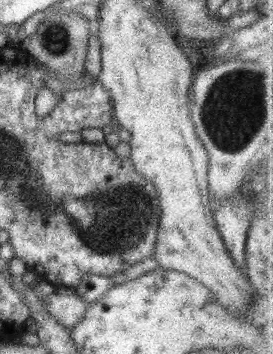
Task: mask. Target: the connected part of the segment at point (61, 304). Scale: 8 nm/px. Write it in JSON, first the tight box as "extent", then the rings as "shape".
{"extent":[44,291,88,329],"shape":[[[55,291],[52,295],[44,297],[44,308],[50,316],[58,320],[58,323],[73,329],[74,325],[84,317],[88,304],[75,293],[64,295]]]}

